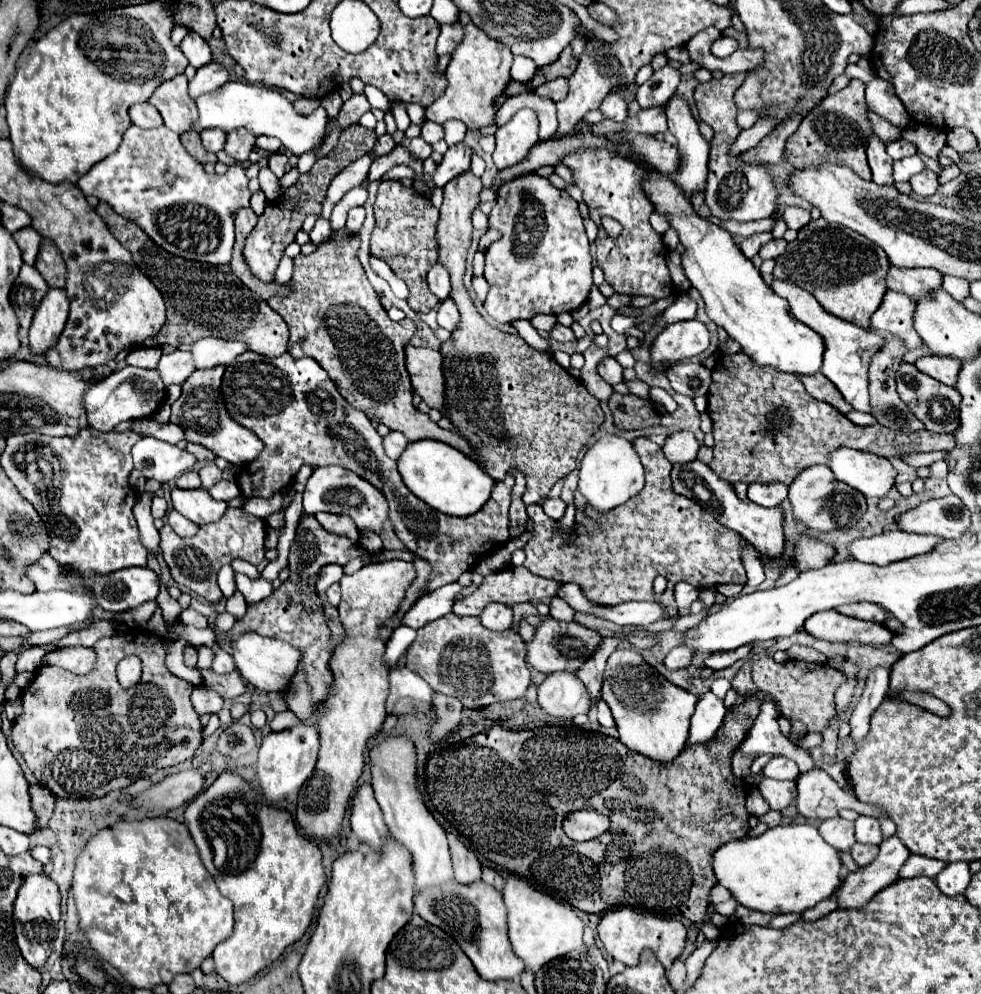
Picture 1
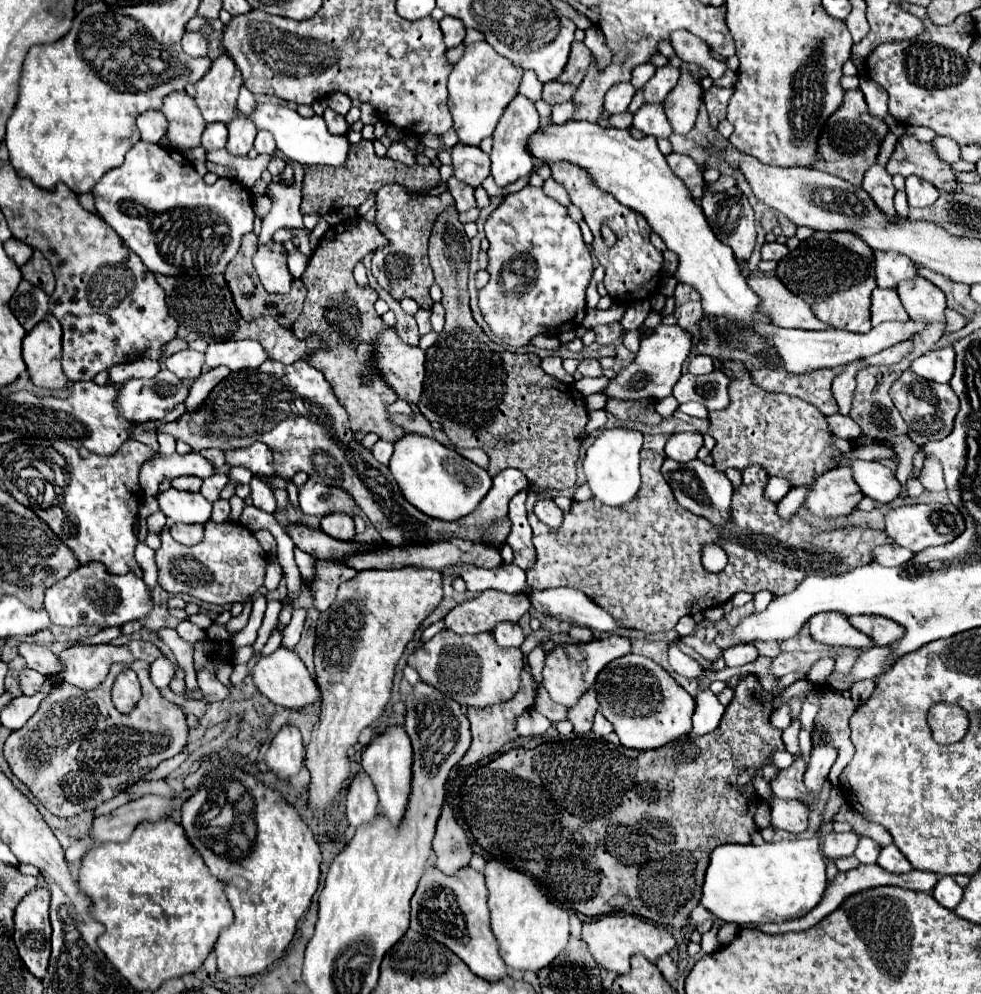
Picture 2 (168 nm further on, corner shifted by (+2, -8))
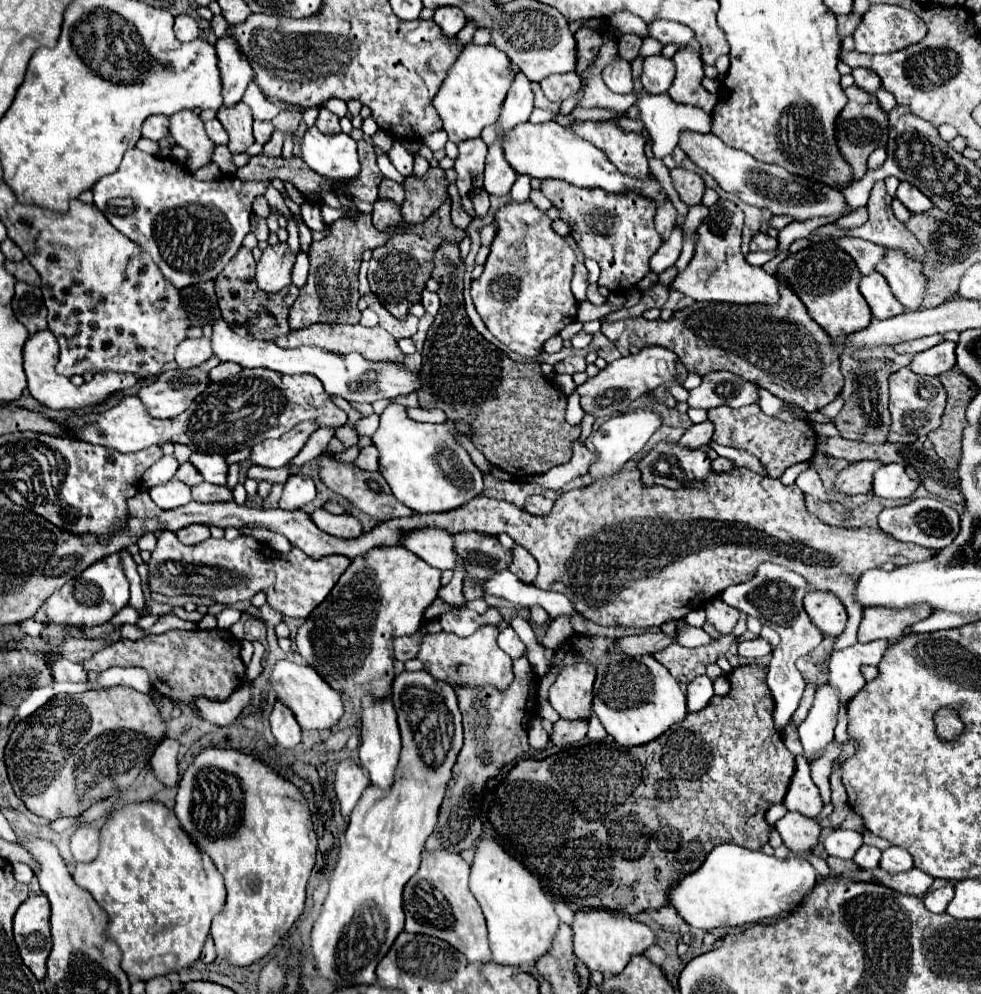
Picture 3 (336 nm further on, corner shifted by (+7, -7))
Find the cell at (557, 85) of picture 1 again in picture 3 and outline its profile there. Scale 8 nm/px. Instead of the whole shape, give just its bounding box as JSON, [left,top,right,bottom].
[541,72,581,104]

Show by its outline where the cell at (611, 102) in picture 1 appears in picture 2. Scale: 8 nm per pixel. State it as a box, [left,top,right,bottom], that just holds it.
[604,83,636,115]

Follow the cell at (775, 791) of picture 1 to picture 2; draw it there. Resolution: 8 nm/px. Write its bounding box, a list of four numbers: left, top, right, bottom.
[772,799,808,833]

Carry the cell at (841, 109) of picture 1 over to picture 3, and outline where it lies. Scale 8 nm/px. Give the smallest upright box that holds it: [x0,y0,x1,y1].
[835,86,887,182]

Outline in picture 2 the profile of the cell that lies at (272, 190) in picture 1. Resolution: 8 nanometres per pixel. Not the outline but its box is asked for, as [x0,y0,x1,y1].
[258,161,304,245]

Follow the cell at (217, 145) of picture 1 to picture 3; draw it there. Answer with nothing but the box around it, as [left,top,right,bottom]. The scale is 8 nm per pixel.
[205,120,227,144]

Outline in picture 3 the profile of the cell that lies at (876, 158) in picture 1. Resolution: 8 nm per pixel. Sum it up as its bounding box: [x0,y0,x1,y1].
[812,180,925,266]

